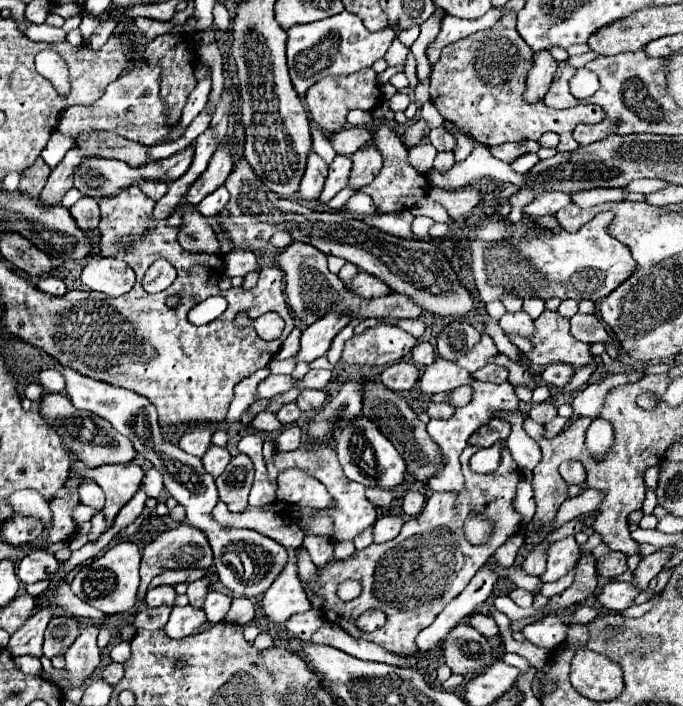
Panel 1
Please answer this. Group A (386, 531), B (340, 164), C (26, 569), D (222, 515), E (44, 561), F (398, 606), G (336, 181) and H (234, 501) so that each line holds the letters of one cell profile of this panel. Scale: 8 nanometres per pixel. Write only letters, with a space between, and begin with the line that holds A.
A
B G
C E
D
F
H

